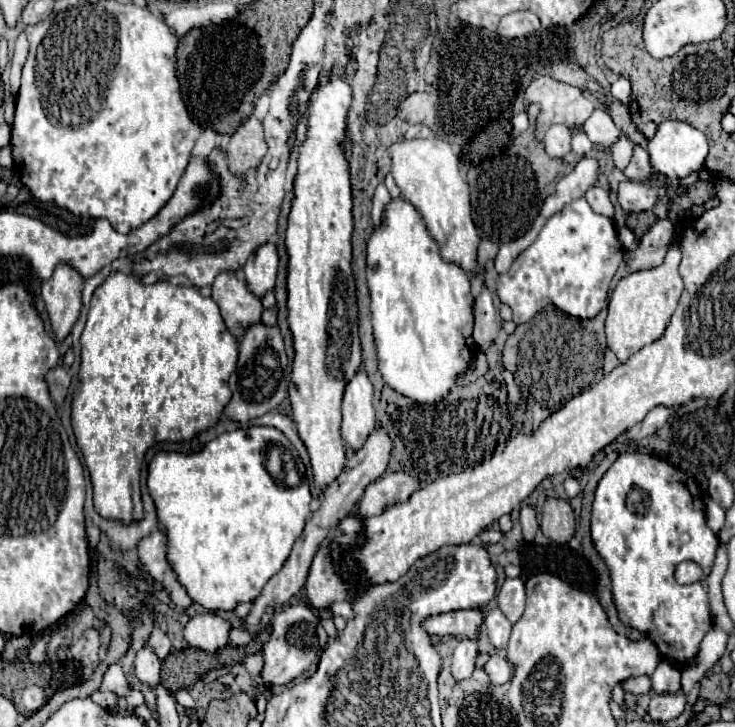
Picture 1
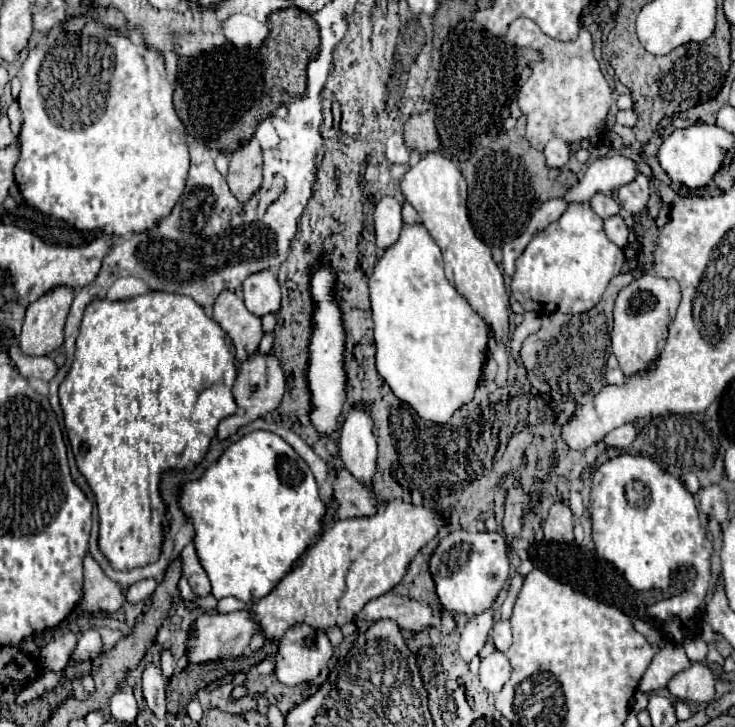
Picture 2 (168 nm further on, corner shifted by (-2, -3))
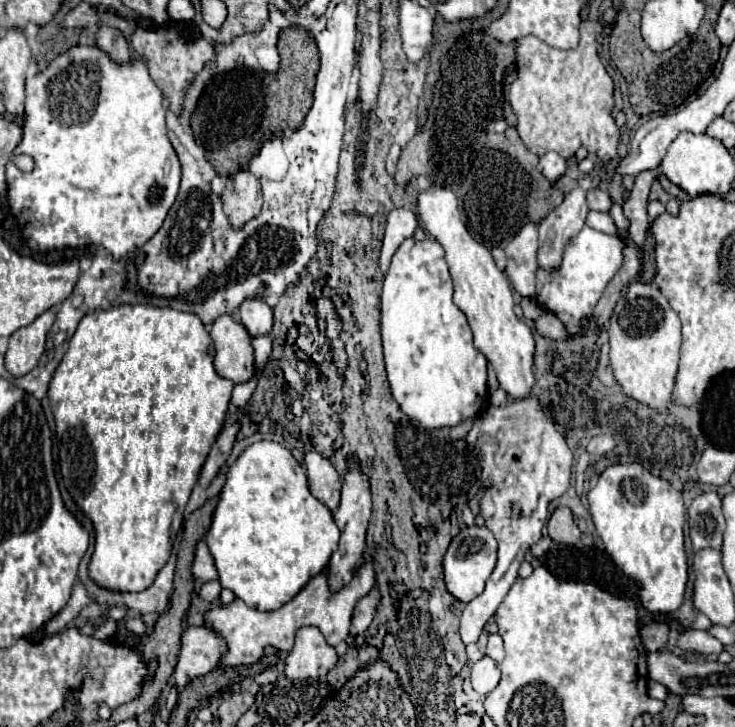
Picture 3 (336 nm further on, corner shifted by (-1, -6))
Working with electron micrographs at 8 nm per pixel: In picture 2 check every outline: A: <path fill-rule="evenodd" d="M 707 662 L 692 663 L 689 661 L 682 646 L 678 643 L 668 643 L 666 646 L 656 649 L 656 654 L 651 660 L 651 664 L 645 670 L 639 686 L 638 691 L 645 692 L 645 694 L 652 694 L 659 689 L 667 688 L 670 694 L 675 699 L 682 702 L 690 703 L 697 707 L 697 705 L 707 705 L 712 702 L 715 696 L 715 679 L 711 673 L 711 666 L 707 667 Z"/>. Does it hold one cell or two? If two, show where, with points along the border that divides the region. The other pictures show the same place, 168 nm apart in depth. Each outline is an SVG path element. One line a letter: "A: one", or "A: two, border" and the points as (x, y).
A: two, border (692, 665), (679, 671), (666, 684), (666, 687)

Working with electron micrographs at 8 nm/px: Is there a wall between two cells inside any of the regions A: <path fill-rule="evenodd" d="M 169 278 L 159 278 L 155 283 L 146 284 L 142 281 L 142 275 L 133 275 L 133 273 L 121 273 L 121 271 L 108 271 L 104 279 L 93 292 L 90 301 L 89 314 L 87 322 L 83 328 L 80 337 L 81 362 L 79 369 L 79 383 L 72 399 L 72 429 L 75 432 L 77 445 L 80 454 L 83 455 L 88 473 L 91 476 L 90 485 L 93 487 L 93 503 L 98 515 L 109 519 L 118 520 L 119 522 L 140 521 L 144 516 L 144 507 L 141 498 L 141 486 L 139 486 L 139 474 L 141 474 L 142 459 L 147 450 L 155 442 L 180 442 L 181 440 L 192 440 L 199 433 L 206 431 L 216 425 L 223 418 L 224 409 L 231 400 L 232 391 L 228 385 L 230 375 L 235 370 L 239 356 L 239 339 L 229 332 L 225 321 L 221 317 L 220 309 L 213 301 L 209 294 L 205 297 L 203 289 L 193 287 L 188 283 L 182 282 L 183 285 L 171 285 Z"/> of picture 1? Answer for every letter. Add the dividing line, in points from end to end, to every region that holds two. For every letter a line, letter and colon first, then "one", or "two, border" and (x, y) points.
A: one

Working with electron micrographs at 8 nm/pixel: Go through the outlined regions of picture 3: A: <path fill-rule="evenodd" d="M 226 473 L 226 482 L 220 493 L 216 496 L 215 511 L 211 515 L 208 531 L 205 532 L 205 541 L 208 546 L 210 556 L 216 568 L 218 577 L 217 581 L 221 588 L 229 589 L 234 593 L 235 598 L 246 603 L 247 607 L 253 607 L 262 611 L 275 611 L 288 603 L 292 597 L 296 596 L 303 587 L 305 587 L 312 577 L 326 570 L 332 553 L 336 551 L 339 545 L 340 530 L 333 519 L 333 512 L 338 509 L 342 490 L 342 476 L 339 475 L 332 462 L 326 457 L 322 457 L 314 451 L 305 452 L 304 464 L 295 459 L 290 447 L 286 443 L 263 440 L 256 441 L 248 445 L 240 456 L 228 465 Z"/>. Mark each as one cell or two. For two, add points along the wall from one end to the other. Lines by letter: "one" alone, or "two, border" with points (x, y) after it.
A: two, border (303, 464), (309, 490), (332, 512)

